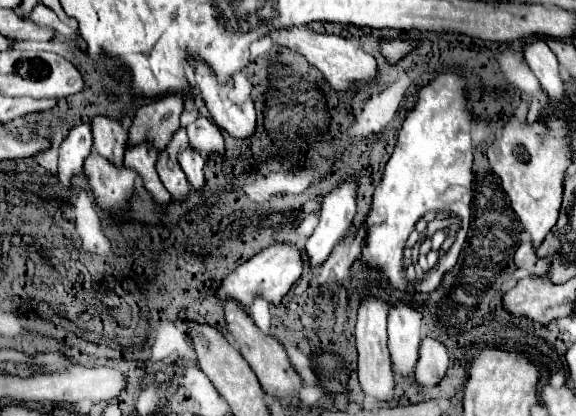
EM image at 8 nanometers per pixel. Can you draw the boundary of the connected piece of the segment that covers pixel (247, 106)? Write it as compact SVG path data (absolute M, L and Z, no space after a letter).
M194 64L194 72L196 72L196 84L200 88L202 100L210 116L214 118L216 126L224 128L234 138L240 138L240 140L250 138L256 130L256 112L254 112L252 100L244 102L242 106L236 106L228 98L232 90L232 82L226 86L220 86L212 76L210 68L204 64Z

